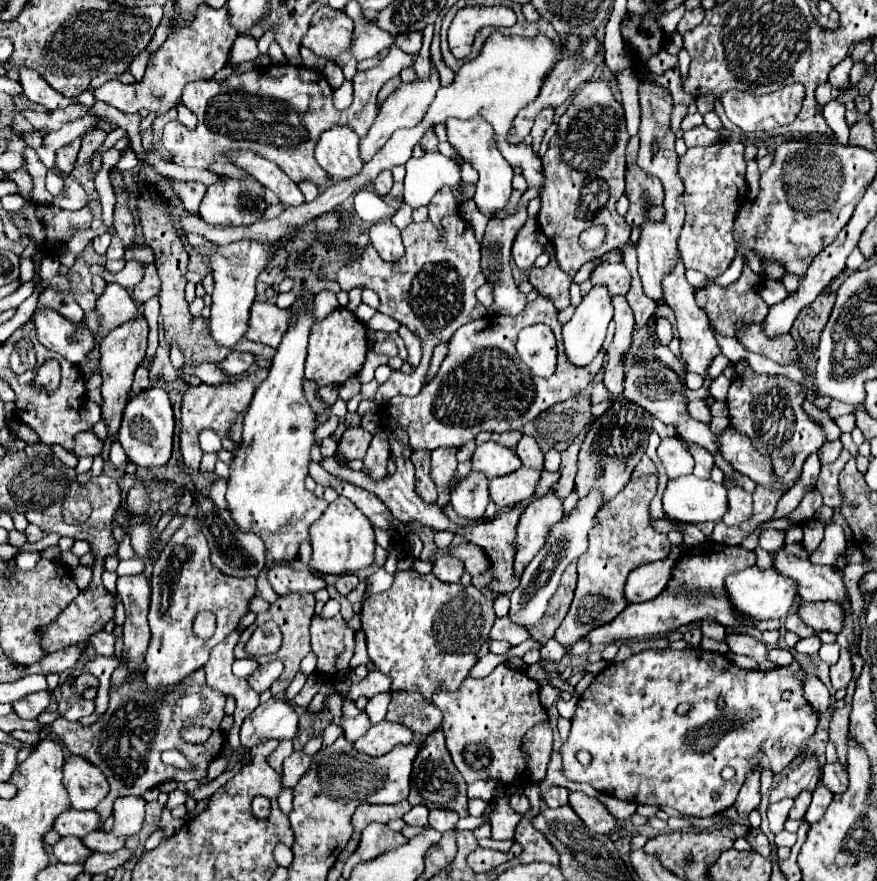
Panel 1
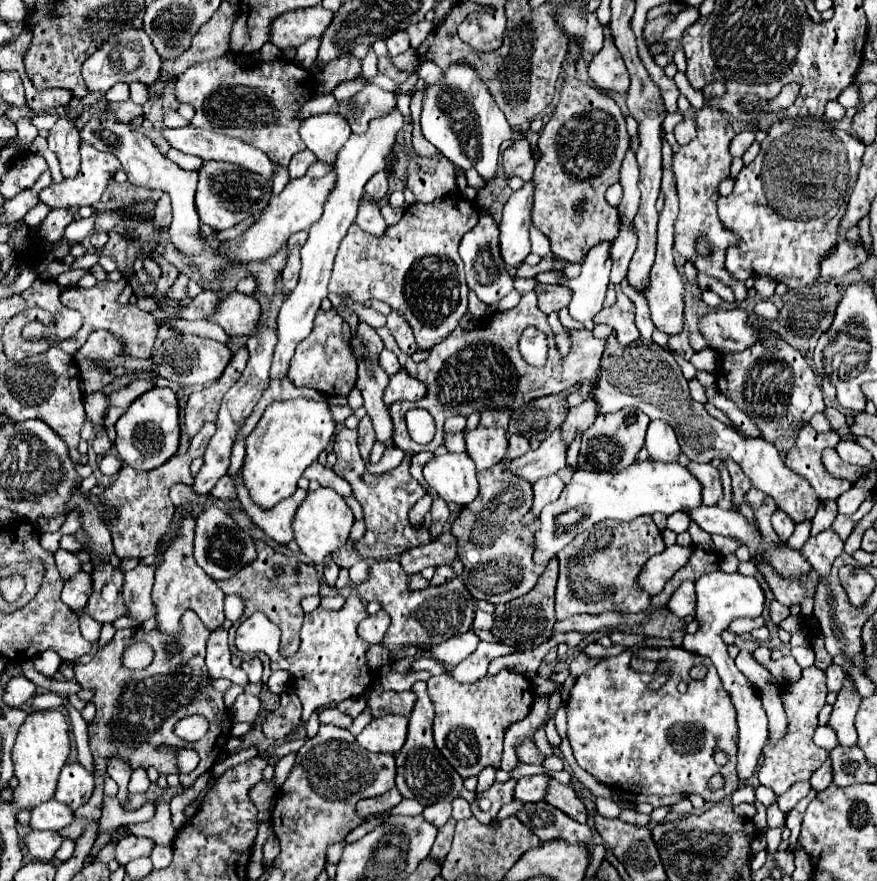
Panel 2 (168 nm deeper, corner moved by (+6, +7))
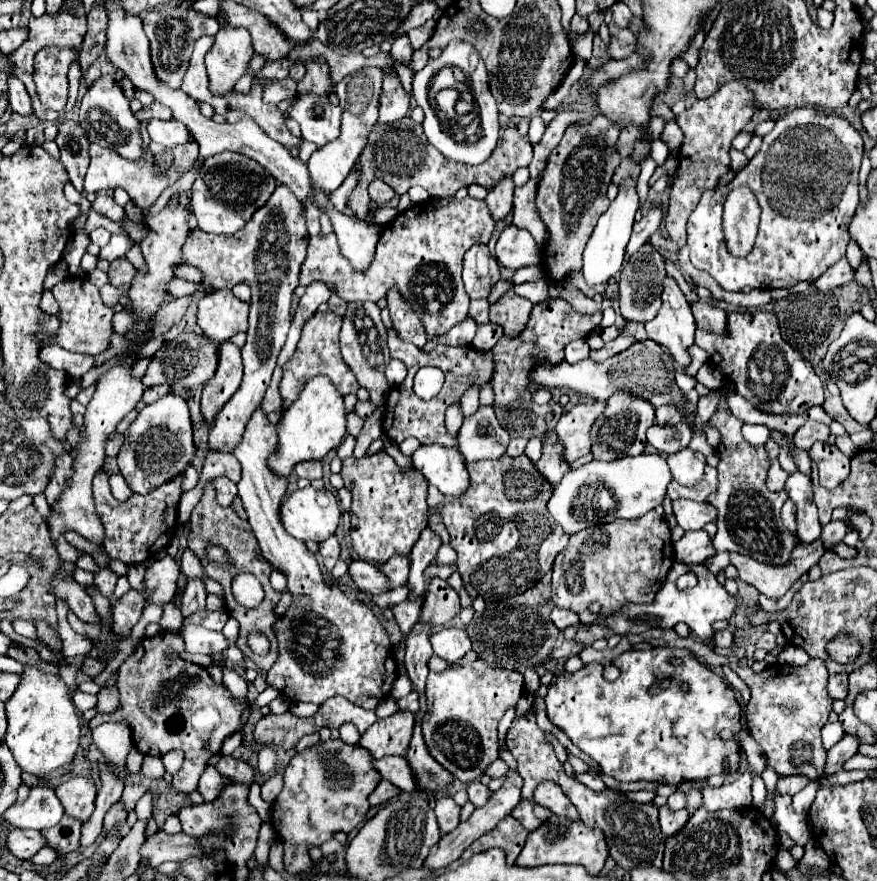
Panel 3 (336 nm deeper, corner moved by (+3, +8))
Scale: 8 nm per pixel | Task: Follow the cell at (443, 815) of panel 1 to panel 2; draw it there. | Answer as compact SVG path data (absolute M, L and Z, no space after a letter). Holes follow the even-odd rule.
M435 802L435 804L431 804L431 806L425 808L423 816L425 816L425 820L431 822L433 826L441 828L441 826L451 818L451 804L449 804L449 802Z

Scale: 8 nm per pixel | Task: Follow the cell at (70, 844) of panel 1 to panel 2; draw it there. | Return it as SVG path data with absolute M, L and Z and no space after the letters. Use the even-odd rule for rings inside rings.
M31 830L25 838L23 844L27 846L29 854L37 860L49 862L55 854L55 850L61 846L61 836L57 832L47 832L47 830Z

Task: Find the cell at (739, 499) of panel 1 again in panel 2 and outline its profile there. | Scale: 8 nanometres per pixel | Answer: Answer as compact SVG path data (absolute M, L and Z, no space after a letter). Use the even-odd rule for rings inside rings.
M689 462L687 470L691 470L691 474L703 484L703 504L715 506L723 496L719 470L713 468L711 464L695 464L695 462Z

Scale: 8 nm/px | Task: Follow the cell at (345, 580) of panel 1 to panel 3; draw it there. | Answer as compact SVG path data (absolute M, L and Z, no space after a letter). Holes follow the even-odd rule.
M330 537L326 541L320 543L320 555L322 555L322 561L324 561L324 567L328 571L332 571L332 567L336 565L338 561L338 555L340 555L340 545L336 541L336 537Z

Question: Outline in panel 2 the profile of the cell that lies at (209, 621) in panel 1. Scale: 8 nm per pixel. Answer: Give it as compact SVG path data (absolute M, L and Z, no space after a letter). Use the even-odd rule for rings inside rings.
M187 610L187 612L183 614L183 636L179 638L183 652L177 654L177 656L173 656L173 658L167 658L167 654L165 654L165 646L167 646L171 640L167 640L167 636L163 636L163 632L159 632L159 630L155 628L155 630L151 630L151 632L147 632L147 634L143 632L143 636L139 636L139 634L141 634L141 628L139 628L139 630L129 630L129 628L127 628L127 630L117 630L117 634L113 636L113 640L107 642L103 648L99 648L91 662L87 662L87 664L73 664L75 680L81 684L81 688L95 688L93 704L97 706L97 714L95 714L95 720L89 724L89 746L91 746L91 752L93 752L93 758L95 758L95 768L97 768L97 772L95 772L95 792L93 792L91 800L89 800L87 804L83 804L81 808L75 810L75 820L71 822L71 826L59 830L59 836L63 836L63 838L77 840L79 834L83 832L83 828L85 828L89 822L99 820L99 816L101 816L101 798L103 798L103 774L107 774L105 768L107 768L107 758L109 758L111 754L119 754L119 756L127 758L133 770L139 768L139 766L141 766L141 768L155 766L161 774L179 774L179 776L181 776L175 756L173 756L171 752L163 752L161 746L191 748L191 750L195 750L195 752L199 754L199 766L197 766L193 772L183 774L183 776L179 778L179 782L181 782L183 788L191 788L191 786L195 784L195 780L197 780L201 774L205 774L205 772L217 762L217 758L221 756L221 752L225 750L225 744L227 744L227 738L229 738L229 732L231 732L231 718L229 718L229 712L227 712L227 708L225 708L223 694L211 684L211 678L207 676L207 668L205 668L205 642L207 642L207 638L209 638L211 630L199 620L199 616L197 616L193 610ZM135 640L145 640L145 642L149 642L149 644L153 646L153 650L155 650L155 660L153 660L153 664L147 666L145 670L127 670L127 668L121 666L121 654L123 654L125 646L131 644L131 642L135 642ZM189 714L203 714L203 716L207 718L207 722L209 722L207 734L205 734L201 740L191 742L191 744L185 742L185 740L181 740L181 738L173 732L175 724L177 724L183 716L189 716Z

